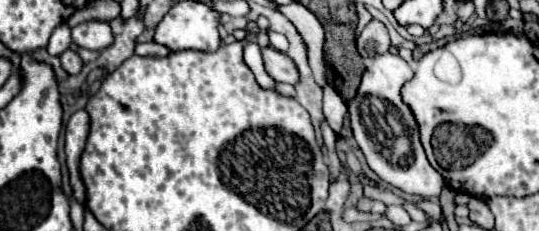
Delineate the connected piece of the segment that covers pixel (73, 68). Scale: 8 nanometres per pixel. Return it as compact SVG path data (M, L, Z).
M67 49L59 59L61 59L61 67L63 67L69 75L77 75L77 73L81 71L81 67L83 67L81 57L79 57L75 51L71 51L71 49Z

